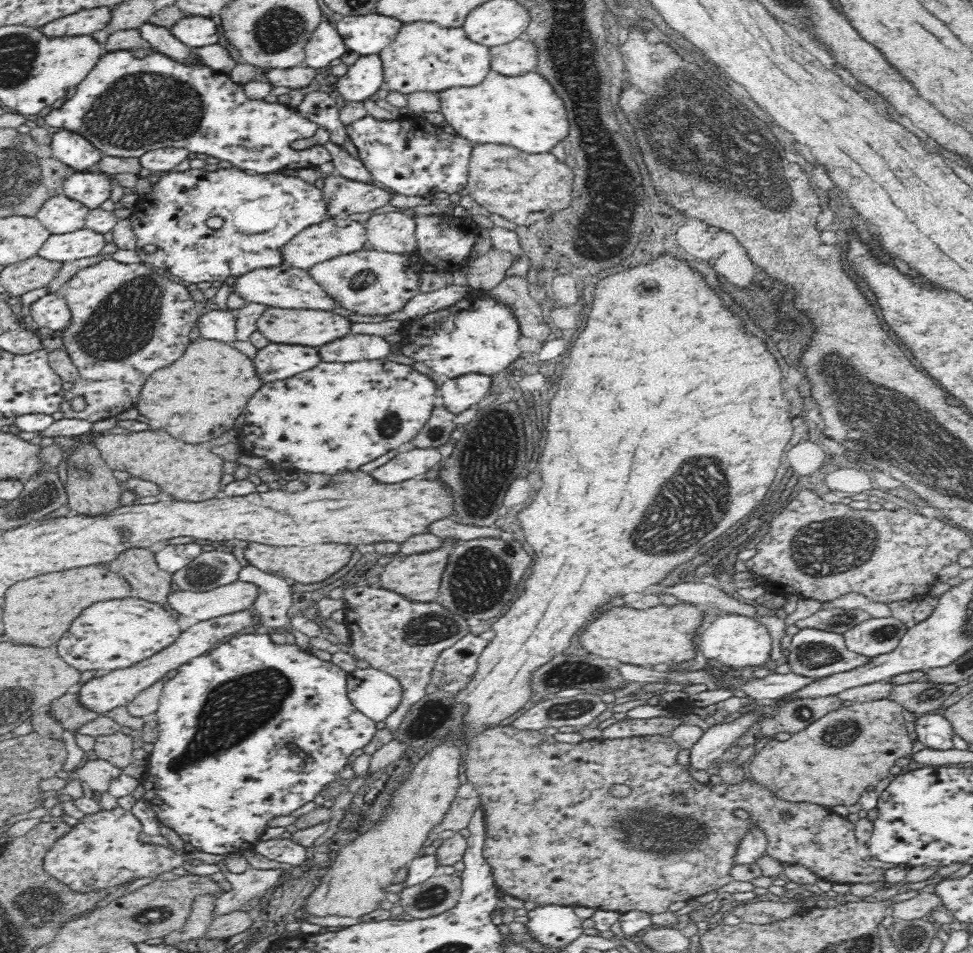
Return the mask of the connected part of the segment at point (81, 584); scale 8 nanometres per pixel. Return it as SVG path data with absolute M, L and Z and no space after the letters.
M90 565L88 568L76 568L76 570L68 570L68 572L54 572L54 574L48 574L48 576L38 576L38 578L32 578L32 580L18 582L6 592L6 604L3 606L3 610L6 612L4 628L8 630L6 636L14 644L28 644L28 646L38 648L52 646L64 636L64 632L72 626L72 622L76 620L76 616L82 614L84 608L88 608L88 606L92 606L100 600L130 598L132 589L128 580L124 579L121 574L112 572L110 568L106 570L105 565Z

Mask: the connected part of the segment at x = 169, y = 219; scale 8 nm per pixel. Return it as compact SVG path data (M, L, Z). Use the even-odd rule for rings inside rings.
M191 168L184 172L170 171L152 184L152 190L139 197L129 216L136 233L136 254L144 265L162 268L178 276L190 286L200 282L223 282L228 276L240 276L255 268L278 266L283 262L281 248L300 231L329 219L323 191L300 177L276 174L246 174L238 169L224 168L208 172ZM220 216L224 224L219 229L206 225L208 218ZM155 244L157 251L146 253L144 246Z

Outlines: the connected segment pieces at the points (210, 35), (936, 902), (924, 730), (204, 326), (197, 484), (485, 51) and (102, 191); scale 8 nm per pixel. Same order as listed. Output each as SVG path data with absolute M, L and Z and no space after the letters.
M184 16L170 28L180 43L192 49L211 46L219 42L216 25L210 18Z
M902 894L902 902L891 904L888 911L895 922L920 920L928 918L936 906L942 905L936 894L919 894L916 898L910 898L910 894Z
M927 713L915 722L917 738L925 748L934 750L954 749L954 731L950 722L942 715Z
M209 309L199 316L199 329L202 338L210 338L220 342L235 340L236 322L238 322L238 309Z
M150 429L133 434L110 434L92 441L100 457L112 471L124 471L142 480L157 484L161 497L179 501L202 502L218 496L223 490L222 477L227 462L210 451L205 443L190 444L171 436L164 430Z
M406 24L401 26L395 40L379 54L384 69L383 84L389 92L400 94L414 94L414 92L440 93L456 86L476 86L484 80L484 76L491 71L490 49L474 43L466 36L463 27L442 28L436 24Z
M73 172L64 179L63 185L63 195L89 209L100 208L106 200L110 200L112 190L111 177L102 172Z

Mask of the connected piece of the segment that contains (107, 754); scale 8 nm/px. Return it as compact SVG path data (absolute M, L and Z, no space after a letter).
M120 731L113 735L96 737L92 756L119 769L128 768L134 760L134 740Z

